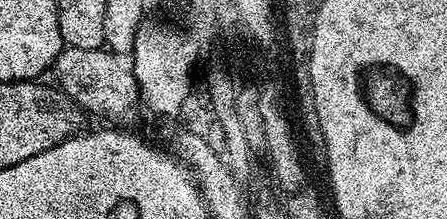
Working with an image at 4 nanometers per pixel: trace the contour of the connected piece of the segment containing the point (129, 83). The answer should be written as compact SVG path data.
M64 47L55 59L53 73L59 81L58 87L68 100L104 116L104 121L119 122L138 105L141 100L139 83L135 77L135 62L130 55L122 56L116 52L108 52L106 47L97 50L77 50Z

